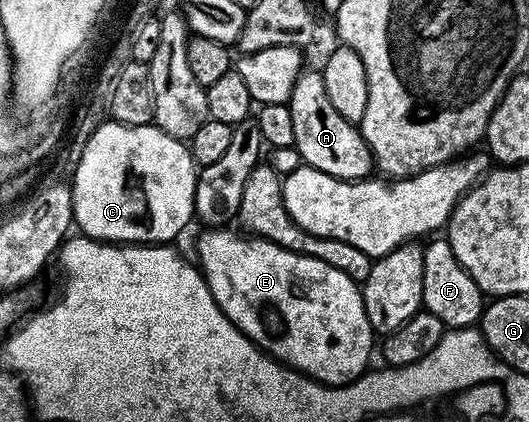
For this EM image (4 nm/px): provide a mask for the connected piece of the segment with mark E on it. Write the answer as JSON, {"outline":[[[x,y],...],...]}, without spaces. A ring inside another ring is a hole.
{"outline":[[[207,228],[204,229],[203,232],[204,234],[200,236],[199,243],[196,244],[195,250],[199,253],[197,265],[202,273],[203,279],[207,282],[209,292],[213,296],[216,304],[221,308],[221,312],[225,312],[227,319],[230,320],[246,338],[251,339],[264,354],[270,354],[276,362],[282,362],[290,366],[291,369],[315,379],[316,382],[322,382],[324,386],[348,386],[350,382],[354,382],[355,379],[365,373],[368,369],[367,361],[371,358],[371,338],[373,339],[373,331],[367,319],[367,313],[365,312],[363,292],[360,283],[353,281],[349,276],[345,276],[345,272],[333,268],[333,264],[325,264],[325,260],[317,260],[308,254],[298,254],[292,250],[286,250],[264,238],[248,236],[243,232],[234,234],[231,228]]]}

